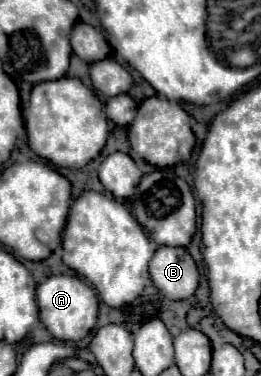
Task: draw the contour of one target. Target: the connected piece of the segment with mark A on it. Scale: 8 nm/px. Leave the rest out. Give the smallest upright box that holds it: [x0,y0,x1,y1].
[36,275,98,341]

